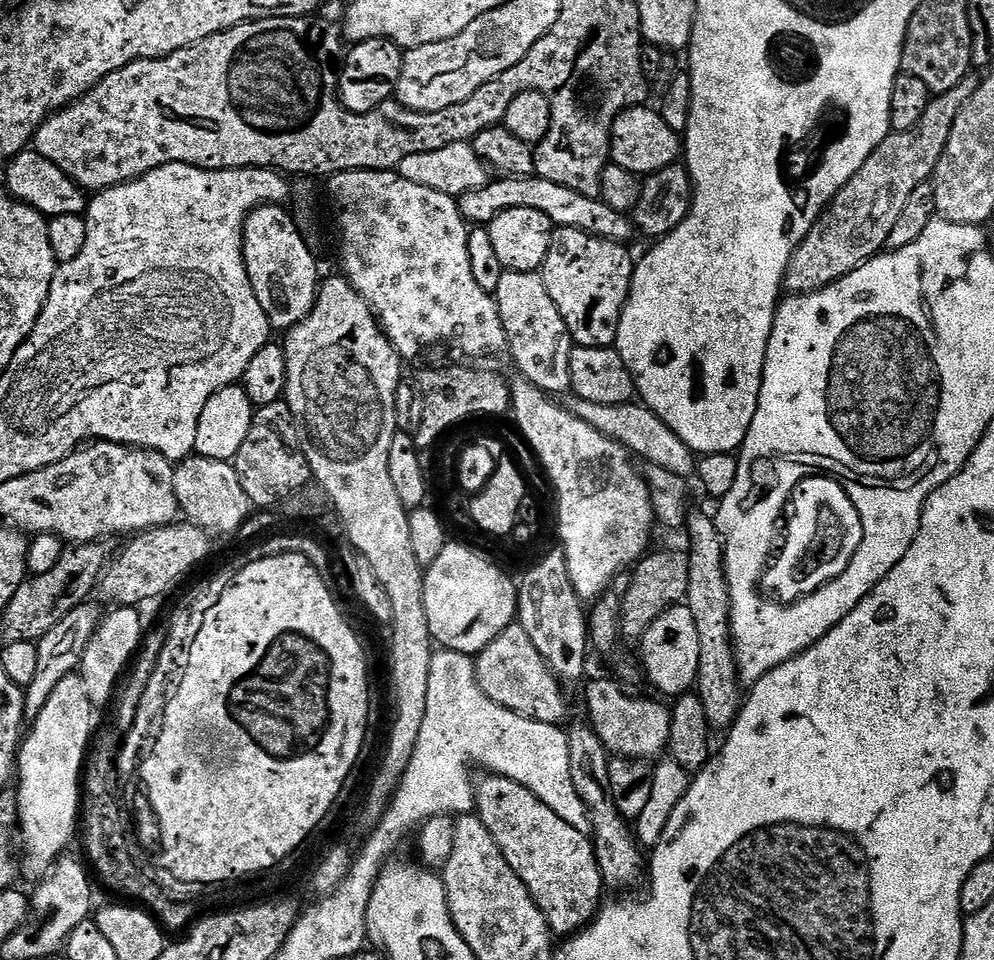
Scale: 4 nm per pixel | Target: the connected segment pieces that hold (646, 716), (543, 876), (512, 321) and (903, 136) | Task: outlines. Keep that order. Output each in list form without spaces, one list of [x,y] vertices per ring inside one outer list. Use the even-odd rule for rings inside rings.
[[[615,679],[587,681],[584,700],[588,703],[586,719],[592,729],[602,738],[609,753],[626,756],[633,760],[648,760],[659,757],[668,747],[670,738],[671,711],[669,705],[647,700],[644,696],[631,696]]]
[[[484,774],[481,777],[474,784],[475,815],[490,830],[490,838],[502,850],[510,870],[530,890],[530,898],[542,910],[553,937],[567,938],[587,928],[602,907],[600,895],[606,892],[589,833],[574,830],[570,822],[562,822],[526,786],[518,786],[518,782],[505,776]]]
[[[506,270],[498,282],[498,290],[494,295],[508,339],[507,355],[512,356],[513,362],[516,363],[516,368],[520,371],[517,373],[543,392],[567,393],[572,387],[570,354],[574,341],[568,333],[562,314],[558,314],[558,306],[554,306],[554,298],[550,298],[550,290],[546,290],[543,275],[540,272]]]
[[[969,74],[954,86],[954,90],[933,95],[926,106],[926,114],[918,118],[918,126],[892,132],[874,149],[794,250],[784,275],[784,288],[789,293],[822,290],[865,264],[887,245],[890,230],[894,230],[894,222],[898,222],[898,214],[902,214],[910,194],[914,194],[920,184],[929,183],[935,173],[936,164],[946,150],[946,142],[950,142],[954,118],[958,118],[962,106],[970,102],[977,83],[977,77]]]

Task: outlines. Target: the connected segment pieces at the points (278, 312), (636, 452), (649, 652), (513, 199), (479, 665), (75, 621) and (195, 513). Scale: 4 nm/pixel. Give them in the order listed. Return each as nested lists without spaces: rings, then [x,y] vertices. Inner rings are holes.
[[[261,204],[260,207],[253,208],[244,220],[244,265],[250,278],[250,286],[254,286],[254,294],[273,329],[287,330],[302,323],[314,306],[316,293],[320,291],[322,275],[320,276],[319,270],[316,269],[316,260],[308,249],[308,243],[295,224],[293,213],[287,207]]]
[[[575,395],[569,400],[566,404],[568,411],[582,418],[582,422],[594,426],[594,430],[606,434],[606,438],[624,445],[633,457],[639,458],[644,464],[662,466],[662,470],[670,470],[670,474],[685,478],[695,477],[697,453],[690,451],[686,442],[682,442],[682,438],[678,438],[678,434],[674,434],[674,430],[670,430],[670,426],[666,426],[666,422],[662,422],[662,418],[658,418],[658,414],[651,412],[643,403],[602,406],[598,402],[586,402]]]
[[[681,602],[675,608],[667,608],[644,632],[642,641],[644,656],[642,667],[647,683],[652,683],[660,692],[676,698],[695,685],[698,674],[698,626],[694,614],[690,614],[687,603]]]
[[[500,176],[489,179],[486,186],[478,190],[470,190],[458,198],[460,213],[472,226],[487,226],[492,219],[506,210],[542,210],[546,218],[556,228],[573,228],[589,232],[591,236],[628,242],[634,233],[634,225],[627,215],[618,210],[610,210],[606,202],[595,196],[578,194],[578,190],[570,190],[566,186],[558,186],[558,182],[550,182],[537,176]]]
[[[518,622],[502,630],[486,650],[479,652],[475,661],[476,677],[486,698],[498,702],[498,706],[547,724],[563,725],[569,719],[568,704],[564,701],[565,685],[549,670],[542,654],[538,654],[534,642],[530,642]]]
[[[93,602],[79,604],[54,630],[50,630],[45,636],[39,637],[38,640],[38,675],[35,676],[34,682],[26,690],[24,698],[24,719],[31,722],[38,718],[42,706],[46,706],[46,698],[54,694],[54,686],[62,682],[62,678],[73,675],[80,667],[80,659],[86,654],[86,646],[90,646],[90,638],[98,630],[102,619],[102,611]]]
[[[193,455],[175,467],[174,492],[181,513],[205,532],[218,536],[236,531],[246,520],[252,503],[238,481],[235,465],[229,461]]]

